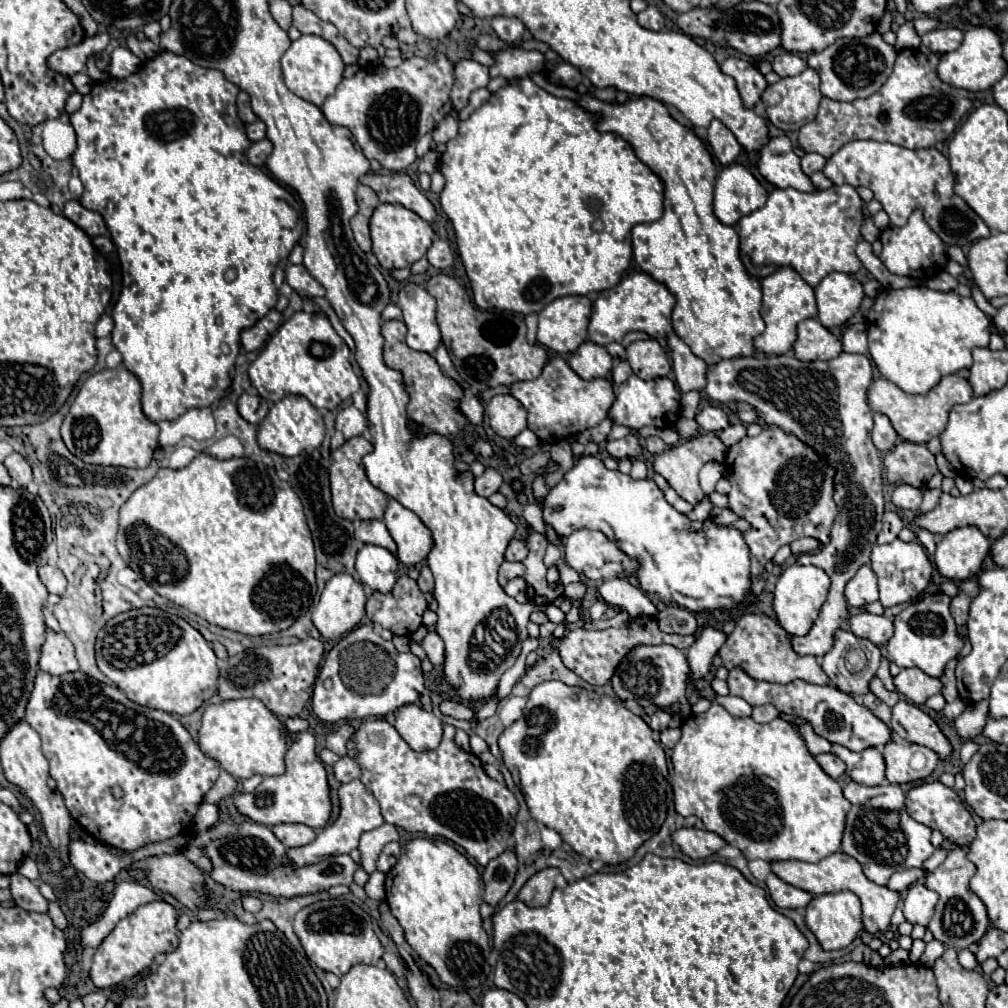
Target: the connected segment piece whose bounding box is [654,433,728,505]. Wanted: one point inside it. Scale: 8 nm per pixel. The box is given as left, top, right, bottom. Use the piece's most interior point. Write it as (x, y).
(679, 465)

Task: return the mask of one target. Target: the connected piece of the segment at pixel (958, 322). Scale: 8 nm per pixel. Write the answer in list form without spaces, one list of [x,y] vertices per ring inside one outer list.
[[[928,287],[884,289],[874,299],[868,313],[868,349],[878,371],[906,393],[928,393],[942,377],[952,375],[972,365],[972,349],[988,347],[990,319],[978,309],[972,297],[962,297],[954,291],[940,293]]]

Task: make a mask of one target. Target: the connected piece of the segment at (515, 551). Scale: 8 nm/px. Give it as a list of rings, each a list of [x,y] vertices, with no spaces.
[[[512,539],[506,549],[506,561],[524,561],[528,555],[528,547],[520,539]]]

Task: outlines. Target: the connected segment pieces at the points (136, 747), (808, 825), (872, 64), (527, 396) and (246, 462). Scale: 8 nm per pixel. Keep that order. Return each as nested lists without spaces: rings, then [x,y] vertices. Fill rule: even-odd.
[[[40,671],[28,701],[26,723],[42,739],[42,751],[50,761],[50,777],[56,779],[70,815],[96,841],[122,851],[134,851],[148,843],[164,841],[182,833],[192,835],[194,813],[220,775],[220,765],[200,751],[196,741],[174,715],[140,707],[134,701],[128,701],[120,689],[104,685],[82,671],[60,677]],[[112,787],[122,789],[120,799],[112,795]],[[122,811],[134,811],[134,815],[120,815]]]
[[[712,703],[712,707],[700,715],[690,715],[682,725],[682,737],[680,741],[674,745],[672,749],[672,765],[674,765],[674,777],[672,777],[672,789],[674,789],[674,803],[676,803],[676,811],[682,817],[688,815],[696,815],[698,819],[702,819],[704,827],[708,831],[718,833],[720,837],[724,837],[726,843],[738,847],[744,857],[750,859],[764,859],[764,861],[790,861],[790,859],[798,859],[798,861],[808,861],[808,863],[816,863],[832,853],[836,853],[842,847],[842,833],[844,833],[844,821],[846,821],[846,813],[850,811],[850,801],[842,795],[842,787],[838,785],[838,781],[834,781],[830,775],[826,775],[822,771],[822,767],[816,763],[816,759],[808,753],[804,739],[796,737],[796,733],[792,733],[790,725],[784,725],[784,721],[774,719],[770,723],[756,723],[752,717],[732,717],[722,705]]]
[[[870,33],[868,37],[842,37],[824,51],[808,55],[808,67],[820,73],[820,93],[834,101],[854,101],[874,95],[892,73],[896,61],[896,49],[888,45],[882,35]]]
[[[554,357],[544,367],[544,373],[532,381],[518,381],[510,387],[512,395],[528,411],[528,429],[538,435],[538,439],[550,443],[558,439],[574,439],[578,433],[596,427],[608,417],[608,411],[614,403],[612,383],[606,379],[584,381],[580,379],[564,359]]]
[[[200,453],[184,469],[178,469],[178,471],[160,469],[150,483],[146,483],[136,493],[132,493],[132,497],[122,505],[116,547],[118,547],[118,553],[122,555],[122,559],[128,563],[128,567],[132,571],[136,571],[150,587],[154,587],[158,595],[188,609],[190,613],[206,619],[212,625],[218,625],[218,627],[224,627],[230,631],[238,631],[244,635],[268,635],[268,633],[278,633],[278,631],[288,629],[300,615],[304,615],[308,611],[312,597],[316,595],[315,547],[310,529],[306,525],[306,517],[302,511],[300,499],[296,497],[296,493],[292,491],[292,487],[286,481],[276,477],[274,471],[266,469],[264,465],[260,465],[248,457],[220,461],[208,453]]]

